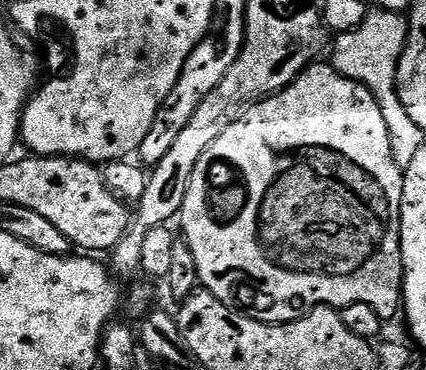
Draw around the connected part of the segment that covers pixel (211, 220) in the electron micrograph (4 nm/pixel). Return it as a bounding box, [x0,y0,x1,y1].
[178,62,404,323]

